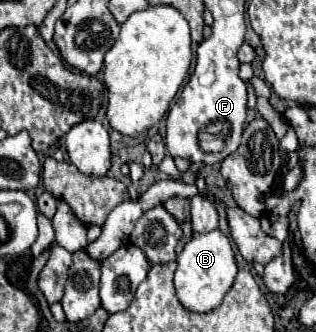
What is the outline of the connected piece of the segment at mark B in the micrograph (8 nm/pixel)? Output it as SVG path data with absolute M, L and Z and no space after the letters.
M218 229L206 235L192 235L192 239L184 245L182 253L178 255L176 263L178 263L176 273L174 273L176 297L180 305L192 313L208 313L216 309L222 303L228 289L232 287L234 277L238 273L232 243Z

